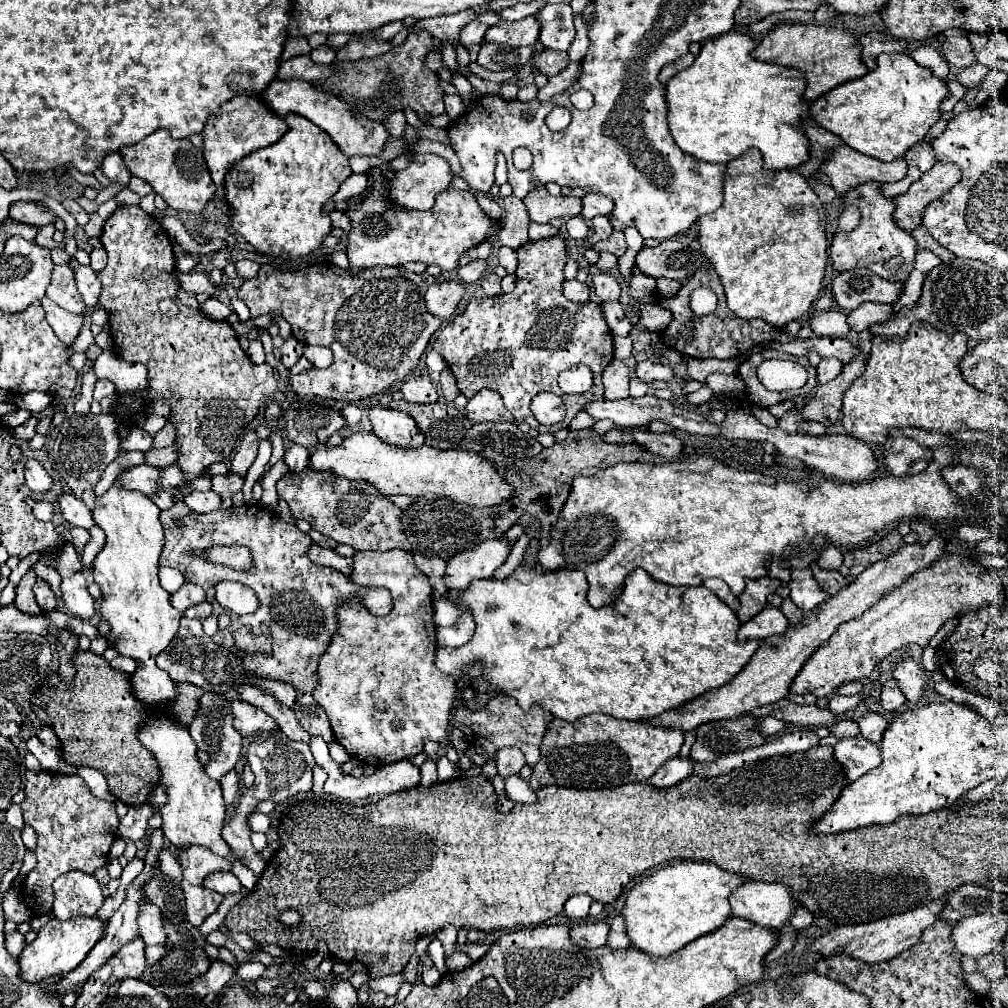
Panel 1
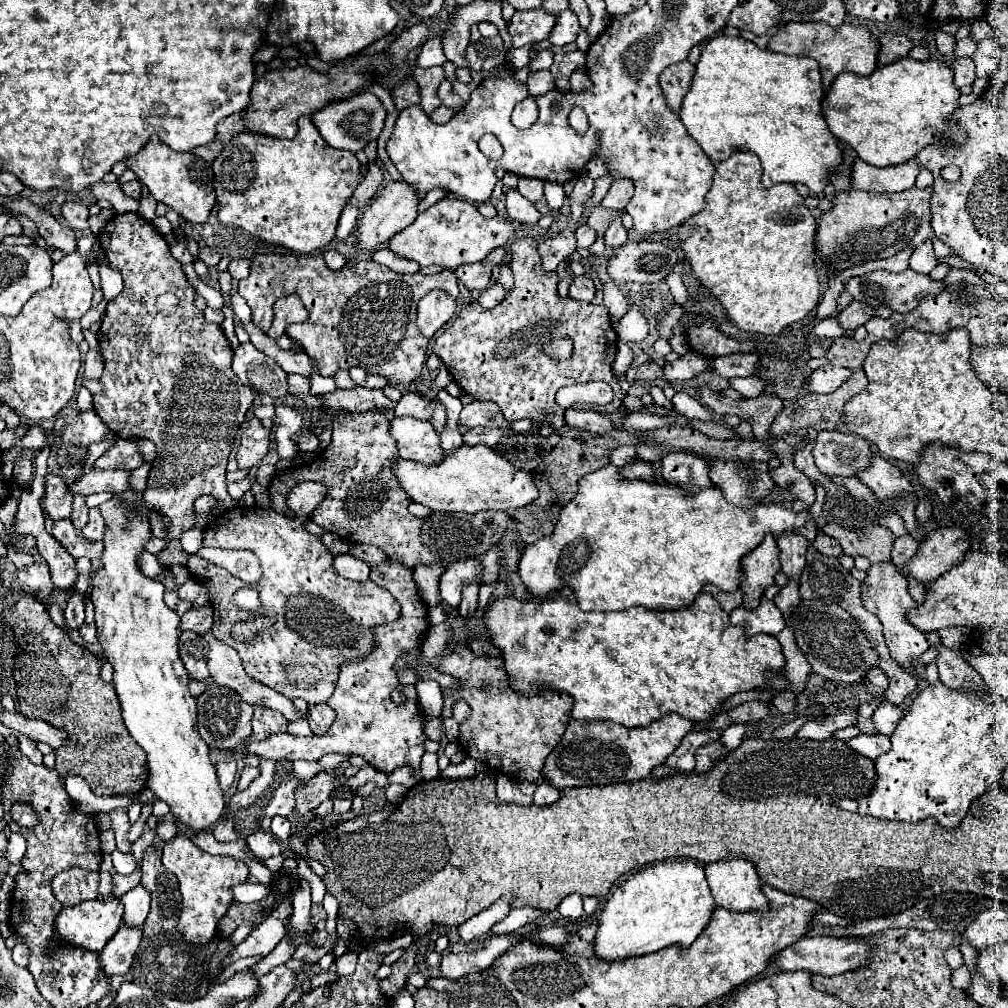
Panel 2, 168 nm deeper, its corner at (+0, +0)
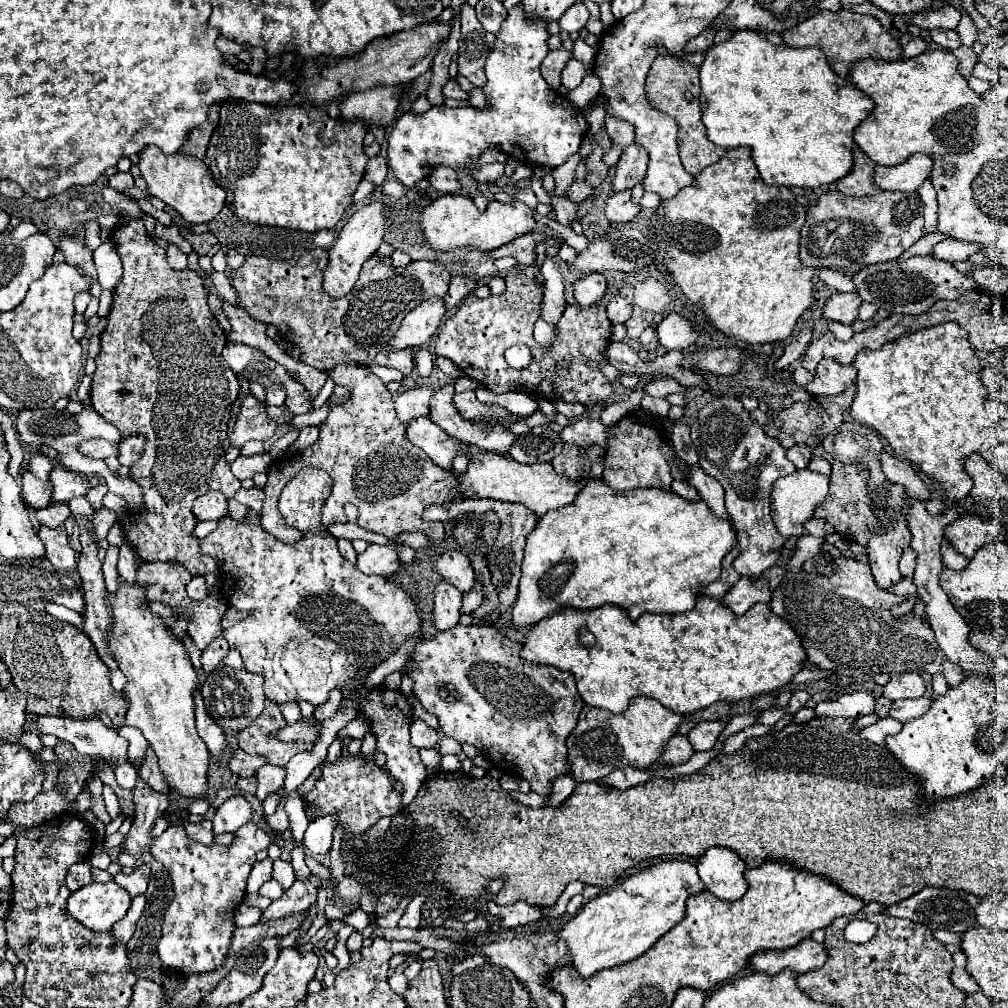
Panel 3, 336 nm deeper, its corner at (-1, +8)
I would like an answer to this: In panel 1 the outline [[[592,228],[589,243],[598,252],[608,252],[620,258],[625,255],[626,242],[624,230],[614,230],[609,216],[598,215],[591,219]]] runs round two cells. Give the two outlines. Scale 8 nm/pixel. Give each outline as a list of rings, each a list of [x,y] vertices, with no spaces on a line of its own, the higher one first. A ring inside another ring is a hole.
[[[598,215],[591,219],[590,226],[592,228],[589,243],[595,244],[604,239],[609,239],[614,234],[614,227],[609,216]]]
[[[614,230],[614,234],[609,239],[604,239],[590,246],[598,252],[608,252],[615,255],[616,258],[623,257],[626,251],[624,230]]]

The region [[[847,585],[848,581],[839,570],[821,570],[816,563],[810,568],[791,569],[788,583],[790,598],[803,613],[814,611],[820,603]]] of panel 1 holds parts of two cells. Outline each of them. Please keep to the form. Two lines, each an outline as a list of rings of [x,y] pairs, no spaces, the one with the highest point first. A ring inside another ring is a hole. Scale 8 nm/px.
[[[816,563],[810,565],[813,576],[819,586],[823,588],[829,596],[836,595],[842,587],[848,585],[848,581],[839,573],[839,570],[821,570]]]
[[[810,568],[791,569],[788,586],[791,600],[803,613],[814,611],[815,607],[829,598],[829,594],[815,580]]]

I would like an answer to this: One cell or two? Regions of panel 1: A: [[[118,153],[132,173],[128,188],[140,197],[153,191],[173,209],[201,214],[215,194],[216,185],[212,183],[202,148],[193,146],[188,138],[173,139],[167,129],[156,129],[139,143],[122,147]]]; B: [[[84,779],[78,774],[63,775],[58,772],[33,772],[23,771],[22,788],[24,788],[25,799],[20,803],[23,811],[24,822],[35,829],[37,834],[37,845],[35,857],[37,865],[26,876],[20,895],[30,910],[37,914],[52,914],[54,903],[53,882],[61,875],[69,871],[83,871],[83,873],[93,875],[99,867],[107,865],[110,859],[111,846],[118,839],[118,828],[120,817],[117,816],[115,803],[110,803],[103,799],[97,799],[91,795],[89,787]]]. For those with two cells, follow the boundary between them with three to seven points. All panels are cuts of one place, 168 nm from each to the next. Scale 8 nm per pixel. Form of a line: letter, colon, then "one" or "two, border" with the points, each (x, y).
A: two, border (132, 176), (142, 178), (153, 190)
B: one

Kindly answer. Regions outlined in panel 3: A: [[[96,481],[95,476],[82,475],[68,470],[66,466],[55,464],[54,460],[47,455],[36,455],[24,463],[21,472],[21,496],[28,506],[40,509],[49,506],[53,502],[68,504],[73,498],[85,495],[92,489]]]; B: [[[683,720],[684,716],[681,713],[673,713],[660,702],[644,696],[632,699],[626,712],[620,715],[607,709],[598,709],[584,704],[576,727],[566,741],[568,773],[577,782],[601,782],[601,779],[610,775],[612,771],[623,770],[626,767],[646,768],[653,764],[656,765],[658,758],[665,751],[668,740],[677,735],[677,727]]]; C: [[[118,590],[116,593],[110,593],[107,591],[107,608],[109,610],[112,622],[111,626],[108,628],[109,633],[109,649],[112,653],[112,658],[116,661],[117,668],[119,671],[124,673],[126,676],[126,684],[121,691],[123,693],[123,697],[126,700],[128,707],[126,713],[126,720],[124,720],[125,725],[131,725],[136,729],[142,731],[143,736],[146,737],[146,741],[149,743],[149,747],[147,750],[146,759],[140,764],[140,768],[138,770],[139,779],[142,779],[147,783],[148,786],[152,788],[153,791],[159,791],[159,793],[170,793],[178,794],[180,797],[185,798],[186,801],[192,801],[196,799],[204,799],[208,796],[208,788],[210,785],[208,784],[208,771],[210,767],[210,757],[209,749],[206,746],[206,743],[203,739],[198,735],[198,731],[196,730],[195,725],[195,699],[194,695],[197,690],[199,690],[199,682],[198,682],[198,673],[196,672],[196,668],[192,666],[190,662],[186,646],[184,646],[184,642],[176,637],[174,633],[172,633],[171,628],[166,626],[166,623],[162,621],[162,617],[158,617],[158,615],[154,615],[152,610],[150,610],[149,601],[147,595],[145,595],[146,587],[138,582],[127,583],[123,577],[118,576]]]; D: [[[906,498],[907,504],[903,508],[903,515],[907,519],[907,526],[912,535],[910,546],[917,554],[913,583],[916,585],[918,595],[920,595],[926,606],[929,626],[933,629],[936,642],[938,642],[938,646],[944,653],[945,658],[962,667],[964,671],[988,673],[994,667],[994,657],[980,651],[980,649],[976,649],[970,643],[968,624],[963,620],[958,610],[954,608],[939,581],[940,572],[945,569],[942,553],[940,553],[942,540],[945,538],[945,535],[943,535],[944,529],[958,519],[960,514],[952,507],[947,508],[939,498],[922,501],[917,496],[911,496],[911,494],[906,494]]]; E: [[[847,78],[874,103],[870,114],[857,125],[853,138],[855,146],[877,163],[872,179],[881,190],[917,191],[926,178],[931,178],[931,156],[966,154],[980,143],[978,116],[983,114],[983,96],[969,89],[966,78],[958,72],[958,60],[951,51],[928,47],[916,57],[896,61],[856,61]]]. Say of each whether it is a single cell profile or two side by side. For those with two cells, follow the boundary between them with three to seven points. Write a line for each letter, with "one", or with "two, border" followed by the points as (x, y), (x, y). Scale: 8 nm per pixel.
A: two, border (55, 464), (49, 473), (53, 501)
B: one
C: two, border (149, 745), (155, 754), (162, 776), (171, 791)
D: one
E: two, border (930, 156), (925, 153), (914, 153), (894, 165), (876, 164)

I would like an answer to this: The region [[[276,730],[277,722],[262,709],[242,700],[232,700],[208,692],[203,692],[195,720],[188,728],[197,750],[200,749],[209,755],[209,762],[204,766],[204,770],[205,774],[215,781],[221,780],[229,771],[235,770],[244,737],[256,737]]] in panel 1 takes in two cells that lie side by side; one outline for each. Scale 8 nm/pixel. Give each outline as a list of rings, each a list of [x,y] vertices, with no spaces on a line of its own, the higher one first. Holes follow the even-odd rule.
[[[203,692],[200,706],[193,724],[188,728],[197,750],[209,755],[209,762],[204,766],[205,774],[211,779],[219,781],[229,771],[235,770],[239,761],[244,736],[233,726],[233,715],[230,708],[230,698],[223,695]]]
[[[230,700],[233,726],[245,738],[278,730],[277,722],[265,711],[242,700]]]

